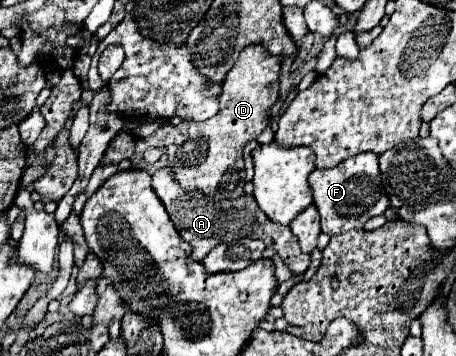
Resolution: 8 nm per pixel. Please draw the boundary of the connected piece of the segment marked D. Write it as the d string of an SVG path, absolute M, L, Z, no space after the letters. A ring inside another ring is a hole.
M246 46L240 58L228 72L222 84L220 112L206 122L182 122L180 126L192 126L192 138L184 134L174 134L176 140L175 156L168 158L174 168L176 180L182 188L200 188L206 196L216 196L224 192L224 198L238 198L244 194L246 174L242 150L246 142L258 138L258 134L268 126L270 108L278 100L278 76L282 66L282 56L272 56L264 46Z

